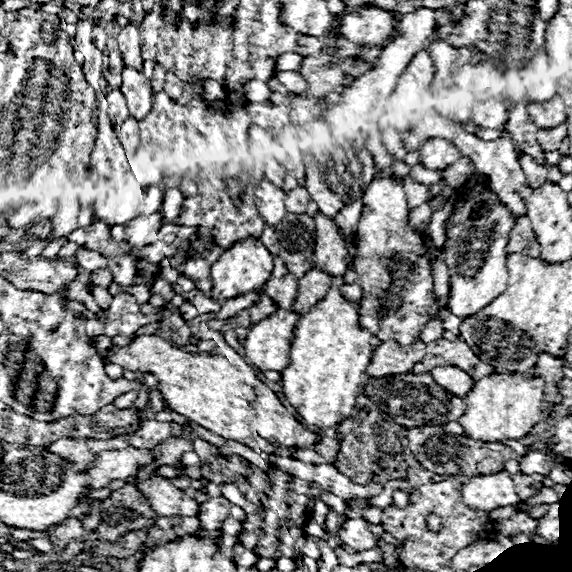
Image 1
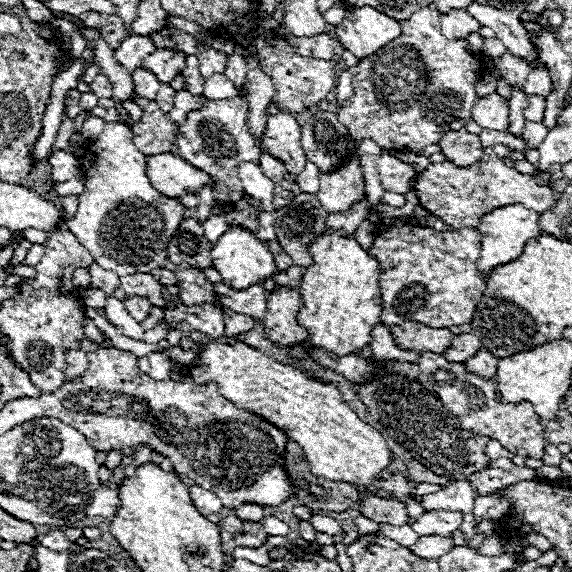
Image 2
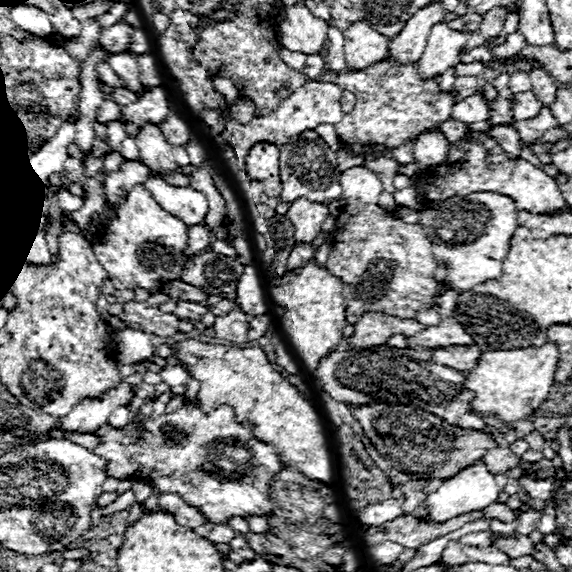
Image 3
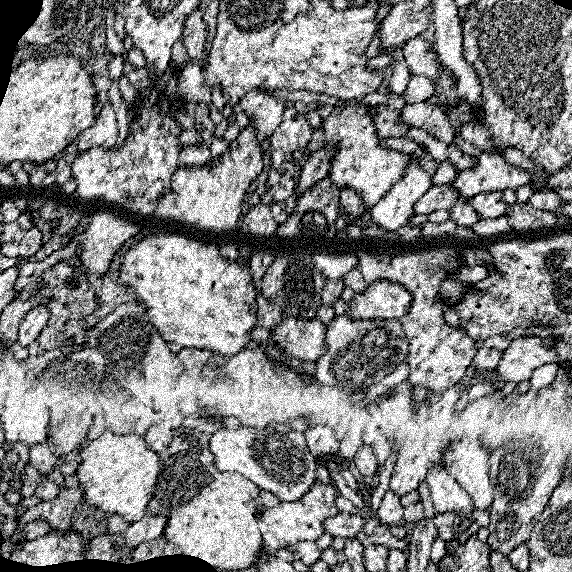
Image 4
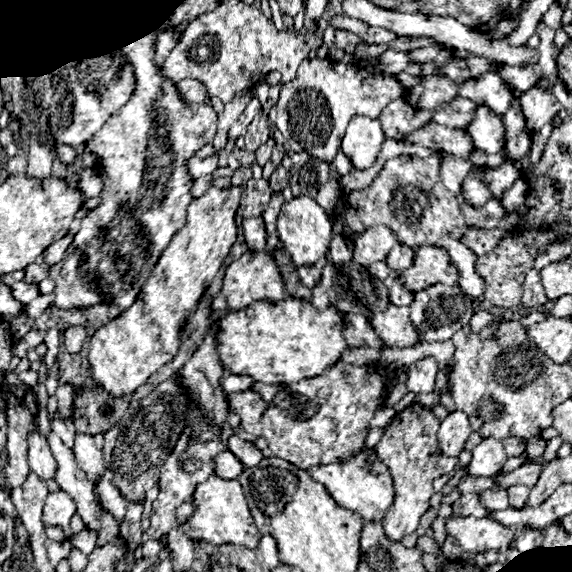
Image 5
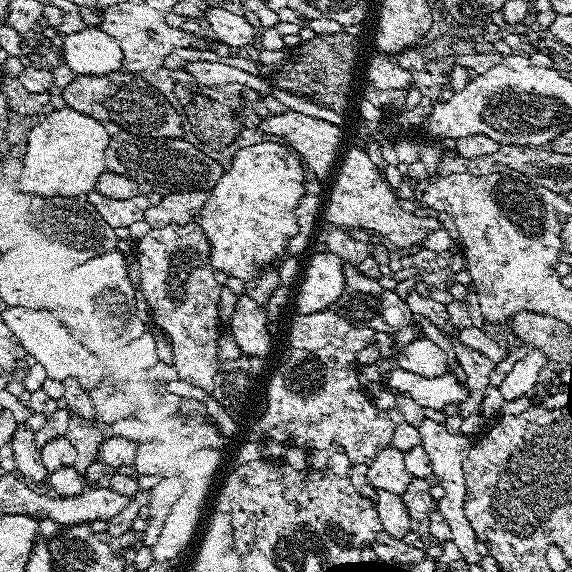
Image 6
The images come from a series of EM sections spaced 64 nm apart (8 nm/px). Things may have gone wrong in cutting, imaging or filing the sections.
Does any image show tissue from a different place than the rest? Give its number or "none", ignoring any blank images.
none

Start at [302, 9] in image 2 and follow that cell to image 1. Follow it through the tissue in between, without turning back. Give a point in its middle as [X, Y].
[302, 10]

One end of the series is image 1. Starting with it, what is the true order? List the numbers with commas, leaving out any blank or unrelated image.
1, 6, 4, 3, 5, 2

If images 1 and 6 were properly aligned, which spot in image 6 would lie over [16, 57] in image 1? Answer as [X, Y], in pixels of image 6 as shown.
[549, 551]

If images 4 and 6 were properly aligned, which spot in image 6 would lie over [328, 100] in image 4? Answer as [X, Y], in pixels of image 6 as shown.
[469, 290]

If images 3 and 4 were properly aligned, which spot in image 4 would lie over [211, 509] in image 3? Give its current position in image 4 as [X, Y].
[87, 169]

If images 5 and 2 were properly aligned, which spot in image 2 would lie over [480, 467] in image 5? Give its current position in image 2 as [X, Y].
[499, 123]

